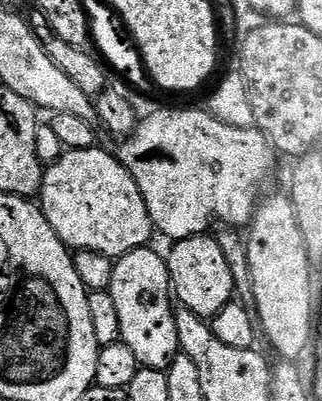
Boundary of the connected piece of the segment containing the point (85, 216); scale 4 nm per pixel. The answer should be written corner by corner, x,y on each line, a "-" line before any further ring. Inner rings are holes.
95,145
88,149
80,149
79,151
66,151
56,162
49,164
42,172
42,189
40,192
40,206
44,217
48,217
48,221
52,225
52,229
56,229
56,237
60,237
60,241
65,247
73,249
75,252
91,251
92,253
106,255
111,260
117,260
123,255
127,255
132,249
137,247
145,247
151,242
150,238
155,238
154,222
150,219
148,213
148,205
144,205
144,197
140,193
140,189
136,185
136,181
132,181
132,177
128,173
128,169
124,169
122,162
118,160
117,154
101,151
101,146

